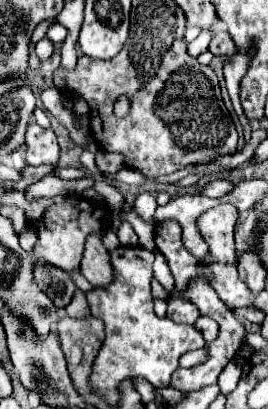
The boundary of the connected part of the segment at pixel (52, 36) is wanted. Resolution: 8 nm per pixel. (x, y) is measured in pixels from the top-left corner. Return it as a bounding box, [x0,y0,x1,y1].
[46,23,68,43]

